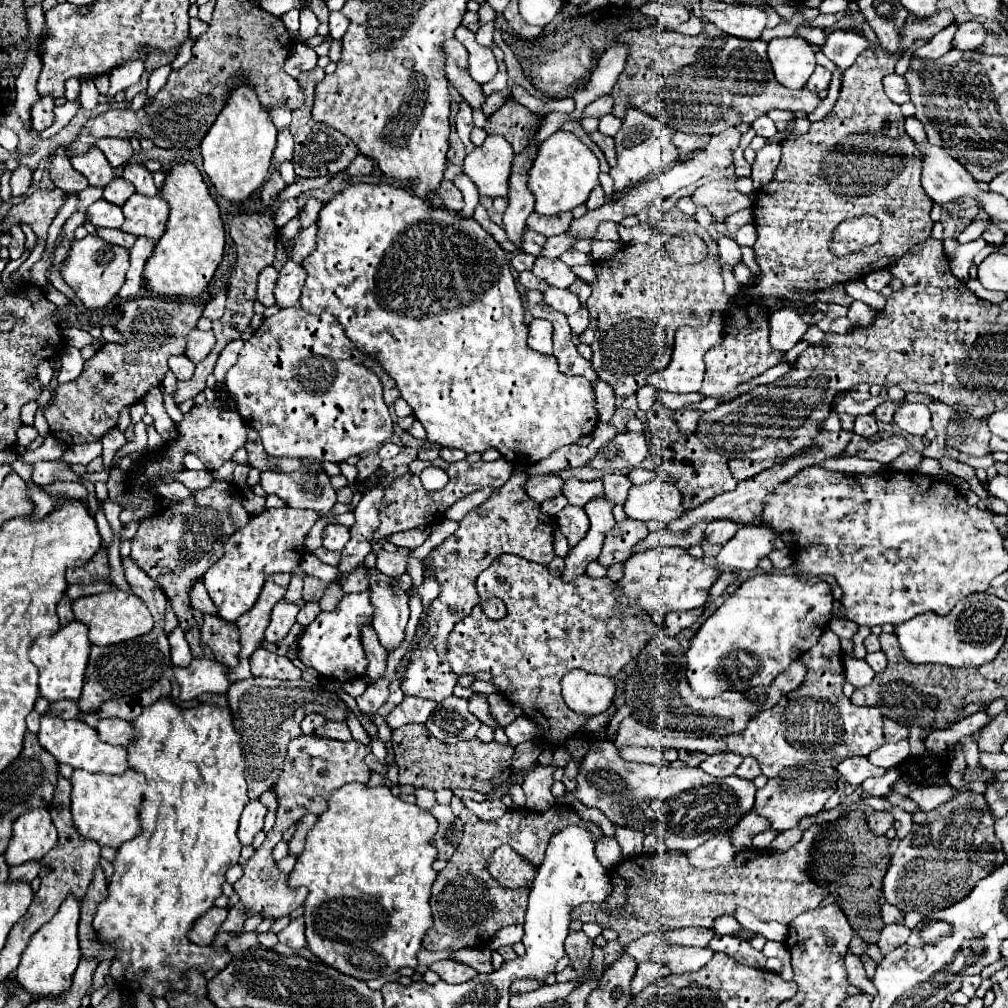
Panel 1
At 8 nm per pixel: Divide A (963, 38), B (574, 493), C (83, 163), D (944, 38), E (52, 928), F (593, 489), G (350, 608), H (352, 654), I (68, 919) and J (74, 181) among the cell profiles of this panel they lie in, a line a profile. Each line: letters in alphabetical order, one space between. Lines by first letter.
A
B F
C
D
E I
G H
J

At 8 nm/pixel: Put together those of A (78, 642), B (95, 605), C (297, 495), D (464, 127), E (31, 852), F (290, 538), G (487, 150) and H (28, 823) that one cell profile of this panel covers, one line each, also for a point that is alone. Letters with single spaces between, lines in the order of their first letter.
A
B
C
D
E H
F
G

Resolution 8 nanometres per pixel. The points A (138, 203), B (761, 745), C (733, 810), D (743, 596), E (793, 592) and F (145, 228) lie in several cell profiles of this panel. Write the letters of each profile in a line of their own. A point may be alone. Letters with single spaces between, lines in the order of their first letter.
A F
B
C
D E

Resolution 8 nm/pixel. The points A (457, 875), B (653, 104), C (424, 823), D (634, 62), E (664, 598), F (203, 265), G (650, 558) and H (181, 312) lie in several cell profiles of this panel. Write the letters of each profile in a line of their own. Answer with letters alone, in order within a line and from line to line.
A
B D
C
E G
F
H

